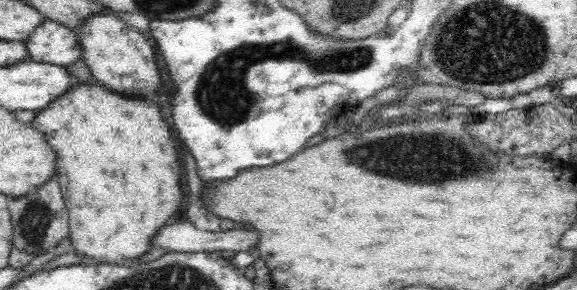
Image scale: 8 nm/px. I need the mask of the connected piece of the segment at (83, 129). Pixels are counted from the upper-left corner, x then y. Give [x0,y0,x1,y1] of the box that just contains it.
[28,82,181,264]

